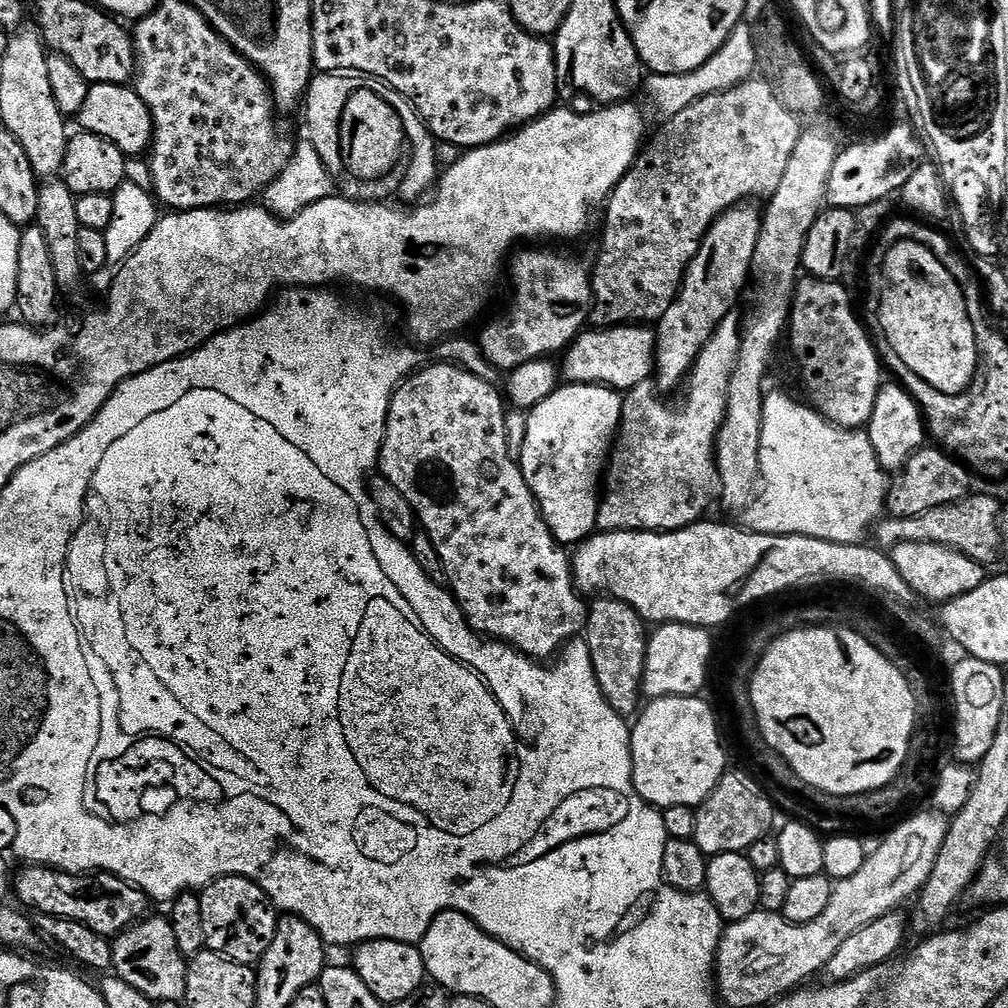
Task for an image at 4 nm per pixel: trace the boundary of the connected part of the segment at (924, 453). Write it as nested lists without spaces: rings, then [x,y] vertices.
[[[925,446],[920,448],[906,462],[902,471],[895,473],[896,480],[886,488],[886,512],[888,516],[910,518],[922,514],[926,510],[934,510],[938,506],[946,506],[964,499],[969,495],[969,469],[956,456],[941,450],[939,447]]]

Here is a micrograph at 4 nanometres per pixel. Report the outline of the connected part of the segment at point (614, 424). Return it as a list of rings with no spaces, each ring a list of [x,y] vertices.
[[[565,383],[556,389],[554,394],[550,394],[550,398],[546,398],[537,408],[528,412],[528,425],[526,426],[526,442],[522,446],[522,450],[518,454],[518,463],[521,470],[524,471],[526,482],[530,486],[530,490],[536,499],[536,505],[540,508],[540,513],[544,515],[544,520],[548,524],[548,529],[556,535],[556,540],[561,546],[579,545],[588,539],[597,531],[596,515],[600,509],[600,497],[602,495],[602,477],[605,475],[610,453],[614,447],[616,433],[620,431],[620,419],[622,418],[622,406],[624,405],[624,397],[617,389],[606,388],[602,384],[570,384]]]

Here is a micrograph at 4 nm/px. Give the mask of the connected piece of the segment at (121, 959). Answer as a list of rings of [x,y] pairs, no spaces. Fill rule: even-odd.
[[[149,915],[115,937],[112,940],[112,966],[122,982],[134,986],[134,990],[147,1000],[180,1002],[184,999],[188,960],[182,950],[178,950],[178,938],[174,938],[174,926],[167,915]]]

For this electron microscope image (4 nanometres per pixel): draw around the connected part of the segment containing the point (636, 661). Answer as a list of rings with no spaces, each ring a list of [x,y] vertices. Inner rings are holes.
[[[600,594],[593,600],[596,601],[591,601],[588,604],[588,623],[582,639],[588,643],[590,662],[594,662],[594,674],[598,678],[598,686],[602,690],[606,702],[610,702],[610,706],[614,706],[614,710],[619,716],[625,718],[635,717],[642,708],[644,667],[646,666],[649,637],[649,633],[644,632],[646,622],[626,602],[616,600],[612,596]]]

